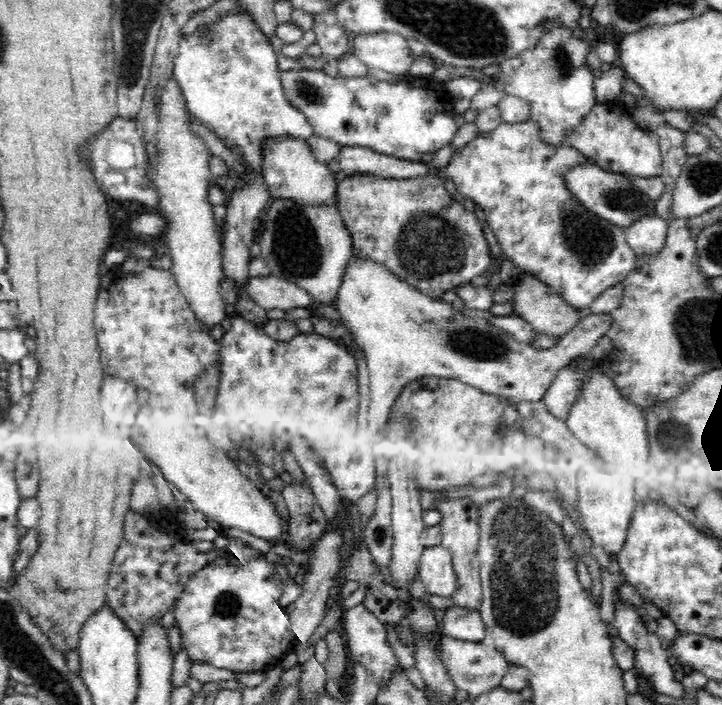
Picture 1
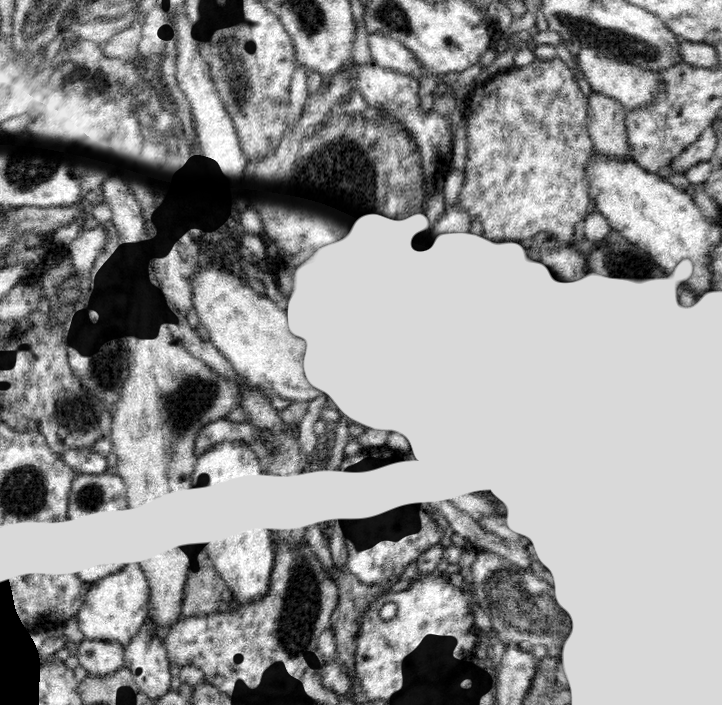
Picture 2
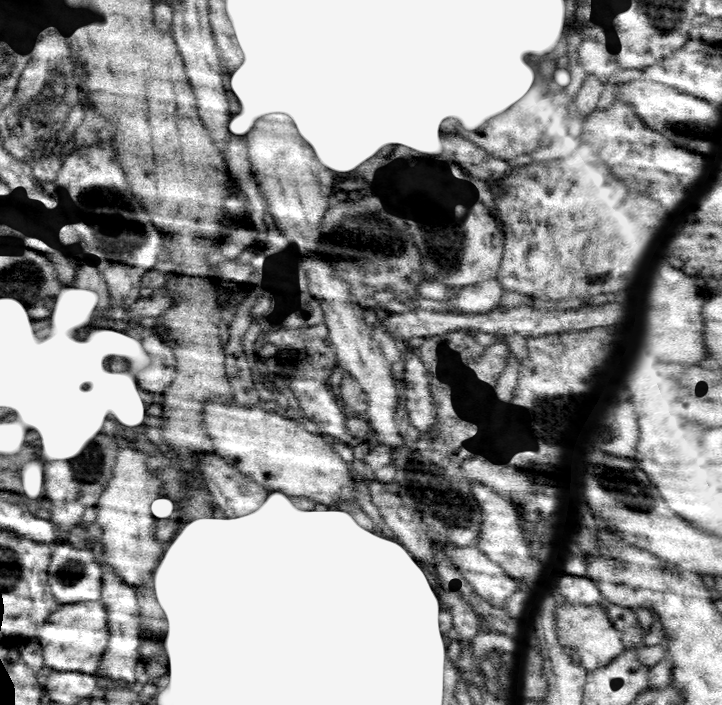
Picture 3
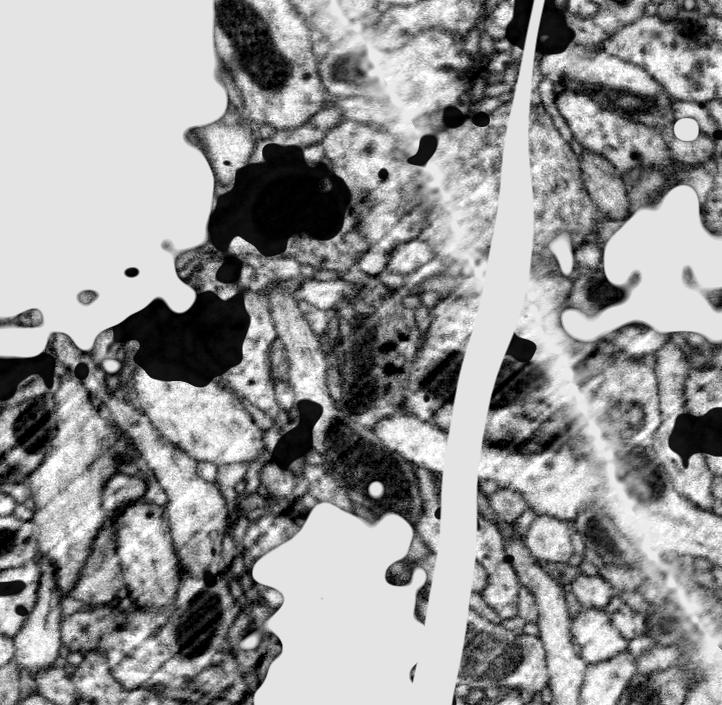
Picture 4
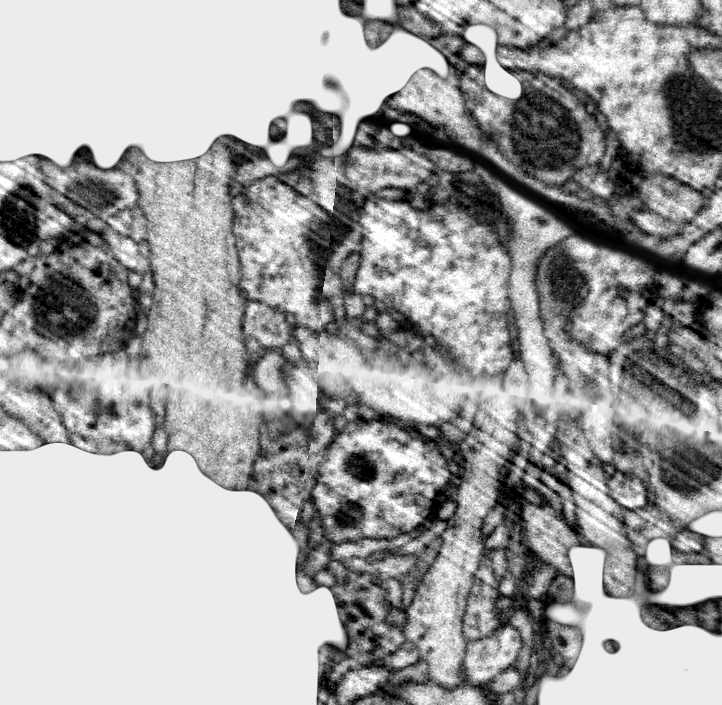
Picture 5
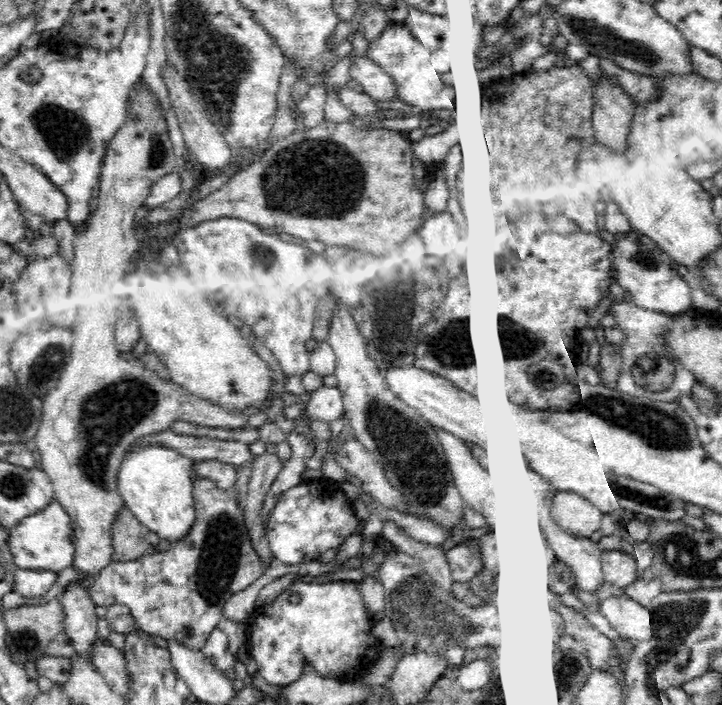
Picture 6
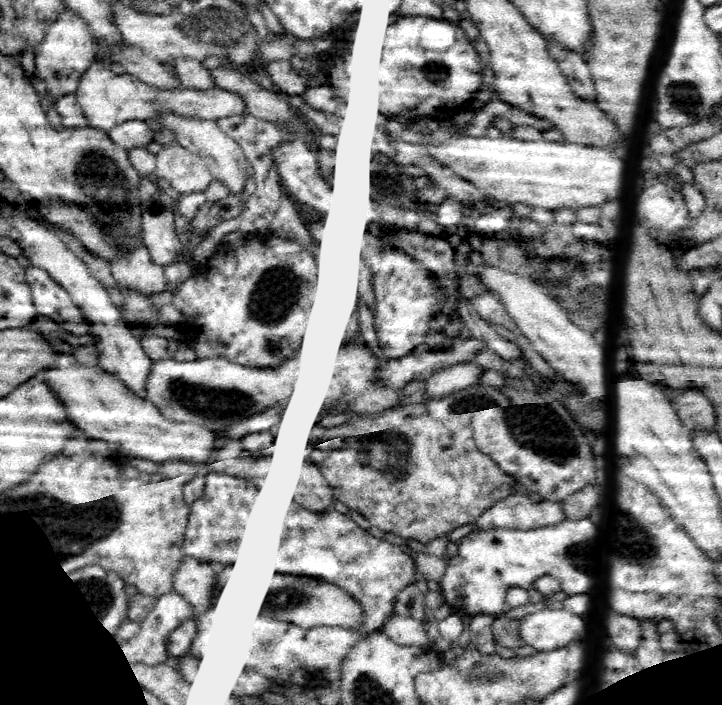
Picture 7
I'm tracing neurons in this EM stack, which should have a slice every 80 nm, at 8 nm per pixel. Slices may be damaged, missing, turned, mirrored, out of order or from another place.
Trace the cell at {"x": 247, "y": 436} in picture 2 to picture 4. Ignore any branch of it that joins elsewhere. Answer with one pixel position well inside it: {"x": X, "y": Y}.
{"x": 120, "y": 489}

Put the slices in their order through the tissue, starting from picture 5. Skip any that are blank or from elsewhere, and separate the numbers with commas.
5, 1, 7, 3, 4, 2, 6

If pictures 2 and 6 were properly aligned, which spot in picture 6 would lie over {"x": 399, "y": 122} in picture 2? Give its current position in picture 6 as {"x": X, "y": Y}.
{"x": 388, "y": 143}

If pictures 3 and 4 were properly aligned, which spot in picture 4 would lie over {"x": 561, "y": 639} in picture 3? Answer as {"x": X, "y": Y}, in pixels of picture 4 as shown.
{"x": 564, "y": 634}

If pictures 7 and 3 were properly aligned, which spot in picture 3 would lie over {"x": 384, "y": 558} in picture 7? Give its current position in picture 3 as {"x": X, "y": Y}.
{"x": 600, "y": 140}

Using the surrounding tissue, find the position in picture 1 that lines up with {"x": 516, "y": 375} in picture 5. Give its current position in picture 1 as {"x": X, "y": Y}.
{"x": 381, "y": 505}

